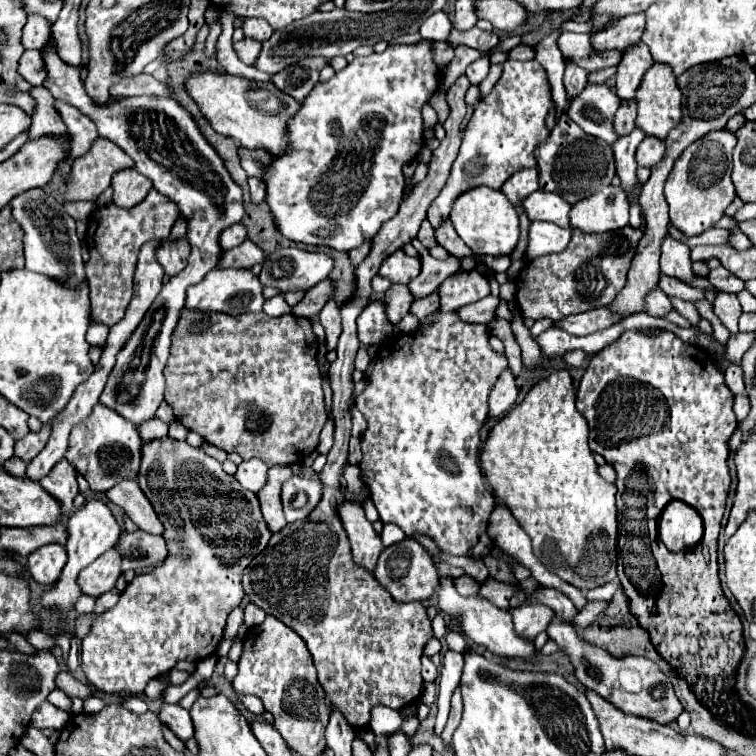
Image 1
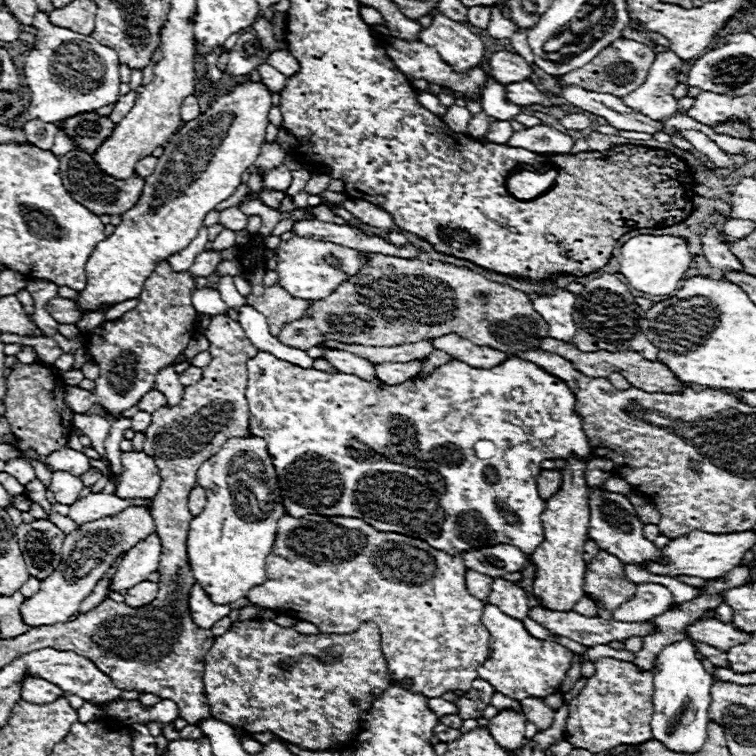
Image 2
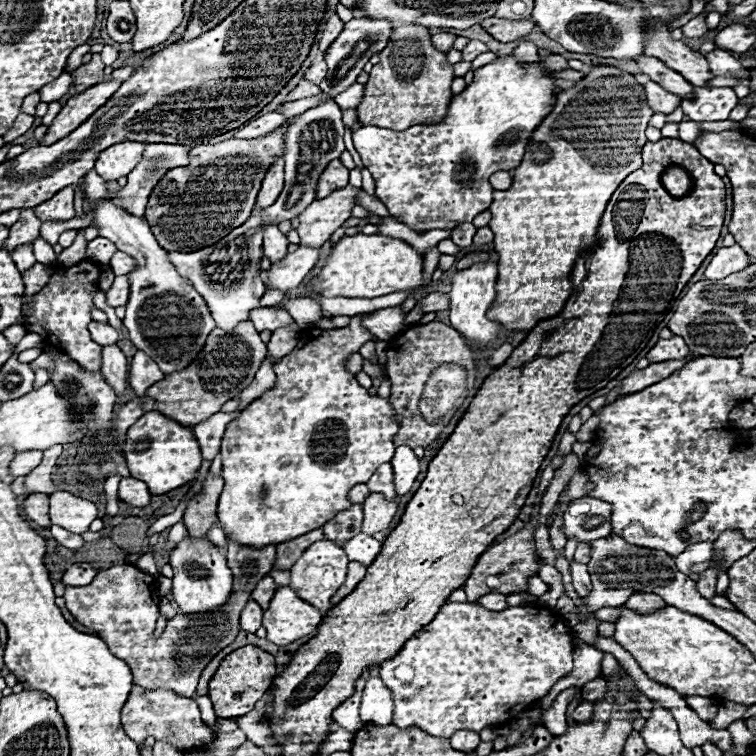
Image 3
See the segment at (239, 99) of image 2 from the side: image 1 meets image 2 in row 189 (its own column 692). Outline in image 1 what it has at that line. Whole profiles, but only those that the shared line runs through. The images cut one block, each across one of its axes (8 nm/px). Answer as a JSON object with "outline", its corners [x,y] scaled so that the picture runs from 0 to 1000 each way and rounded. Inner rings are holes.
{"outline":[[[944,172],[913,190],[894,212],[884,233],[878,257],[886,272],[886,294],[907,312],[923,312],[931,304],[944,302],[944,296],[958,286],[958,278],[974,262],[974,251],[966,235],[971,193],[974,180],[968,175]]]}

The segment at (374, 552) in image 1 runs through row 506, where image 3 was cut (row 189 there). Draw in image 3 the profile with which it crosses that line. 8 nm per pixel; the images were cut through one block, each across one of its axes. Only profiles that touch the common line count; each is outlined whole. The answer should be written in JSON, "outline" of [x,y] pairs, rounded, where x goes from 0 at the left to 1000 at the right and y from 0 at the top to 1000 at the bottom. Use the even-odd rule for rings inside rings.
{"outline":[[[460,243],[429,265],[415,265],[415,270],[410,270],[410,275],[394,286],[397,299],[392,304],[397,310],[397,323],[423,328],[429,320],[434,320],[437,312],[463,288],[476,251],[479,249]]]}

